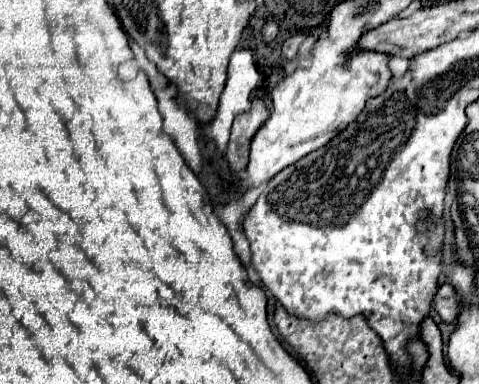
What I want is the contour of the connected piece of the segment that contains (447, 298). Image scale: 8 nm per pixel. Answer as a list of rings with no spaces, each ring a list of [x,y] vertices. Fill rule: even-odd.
[[[440,284],[438,292],[434,294],[432,308],[440,314],[442,320],[446,320],[446,322],[454,322],[456,320],[456,294],[454,294],[452,286]]]

